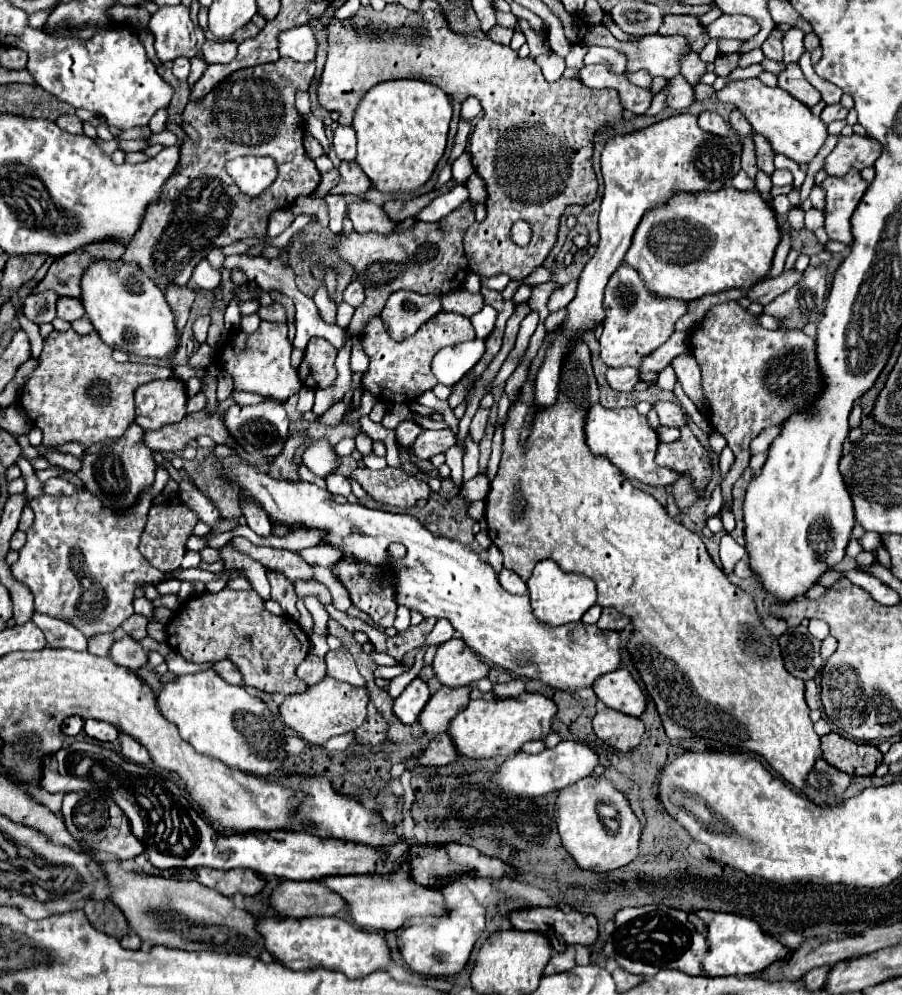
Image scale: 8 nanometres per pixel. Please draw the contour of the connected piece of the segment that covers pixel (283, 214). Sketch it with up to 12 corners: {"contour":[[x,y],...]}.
{"contour":[[278,209],[270,215],[268,237],[278,237],[294,221],[290,209]]}

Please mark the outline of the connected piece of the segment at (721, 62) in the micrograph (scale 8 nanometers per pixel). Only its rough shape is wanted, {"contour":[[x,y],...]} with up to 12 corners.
{"contour":[[741,54],[718,57],[714,72],[720,77],[728,76],[737,67]]}

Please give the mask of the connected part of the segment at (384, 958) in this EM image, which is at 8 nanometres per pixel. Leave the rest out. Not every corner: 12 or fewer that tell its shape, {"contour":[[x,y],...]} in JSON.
{"contour":[[336,917],[258,921],[294,971],[348,979],[392,963],[386,939]]}

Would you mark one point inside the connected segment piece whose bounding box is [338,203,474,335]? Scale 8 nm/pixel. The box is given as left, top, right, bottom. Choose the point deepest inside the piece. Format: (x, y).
(428, 258)

